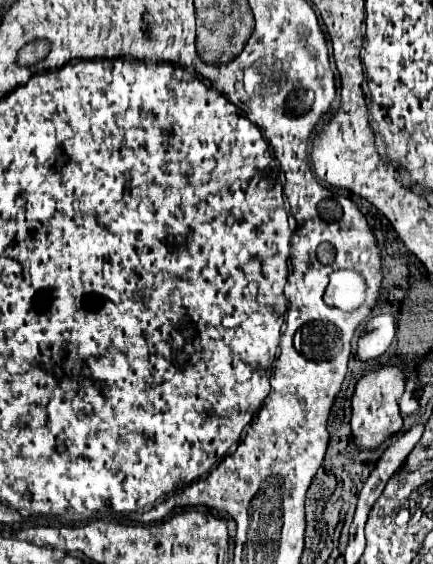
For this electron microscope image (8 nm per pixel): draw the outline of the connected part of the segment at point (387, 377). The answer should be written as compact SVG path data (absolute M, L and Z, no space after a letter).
M399 366L379 368L369 372L357 382L353 394L353 412L351 412L351 434L353 442L361 450L379 448L389 436L397 434L403 428L403 418L399 414L399 398L405 390L405 372Z

